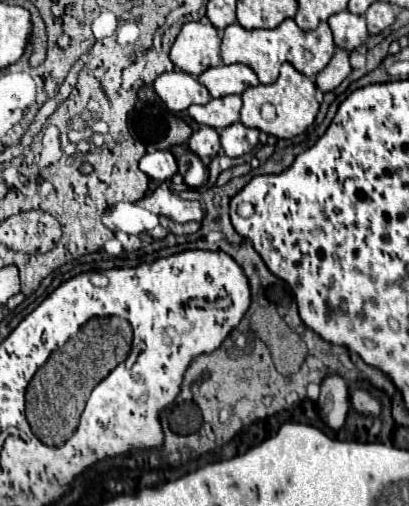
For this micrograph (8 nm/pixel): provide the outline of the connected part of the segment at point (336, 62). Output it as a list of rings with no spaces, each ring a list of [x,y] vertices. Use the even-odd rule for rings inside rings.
[[[337,47],[335,55],[327,63],[327,67],[315,77],[315,83],[321,91],[327,93],[327,91],[333,91],[349,73],[351,73],[349,51],[341,51],[341,47]]]

